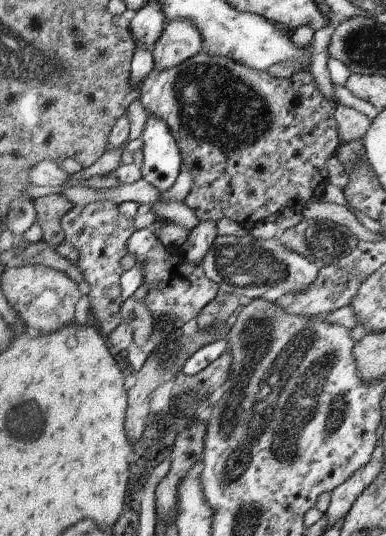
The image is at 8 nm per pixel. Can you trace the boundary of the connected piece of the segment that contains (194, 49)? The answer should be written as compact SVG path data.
M186 18L167 21L153 45L153 64L156 68L174 68L199 54L203 44L203 34L194 21Z

